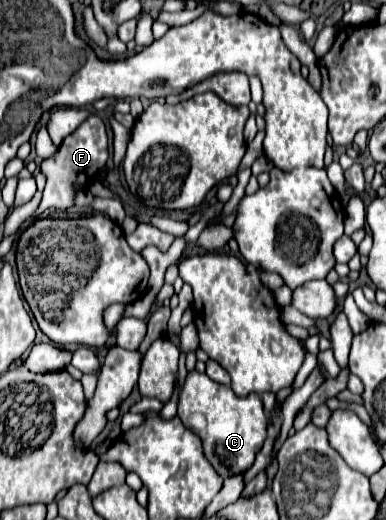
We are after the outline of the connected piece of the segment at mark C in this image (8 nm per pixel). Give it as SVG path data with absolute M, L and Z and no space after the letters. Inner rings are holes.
M190 372L180 394L178 416L186 422L188 416L194 412L206 416L208 424L204 430L198 432L198 436L204 446L204 456L214 466L214 470L222 478L244 474L254 464L256 454L262 450L264 440L268 438L268 416L262 408L260 394L254 392L246 398L240 398L234 394L232 388L218 386L206 374Z

